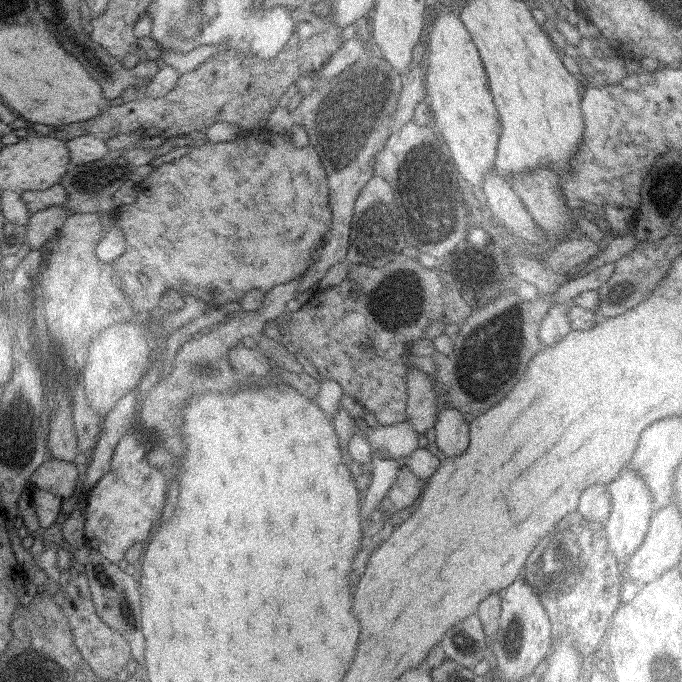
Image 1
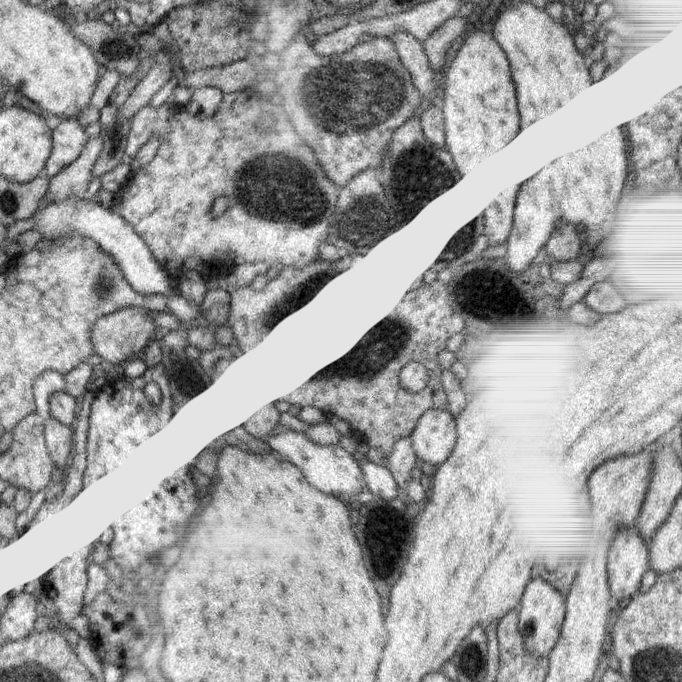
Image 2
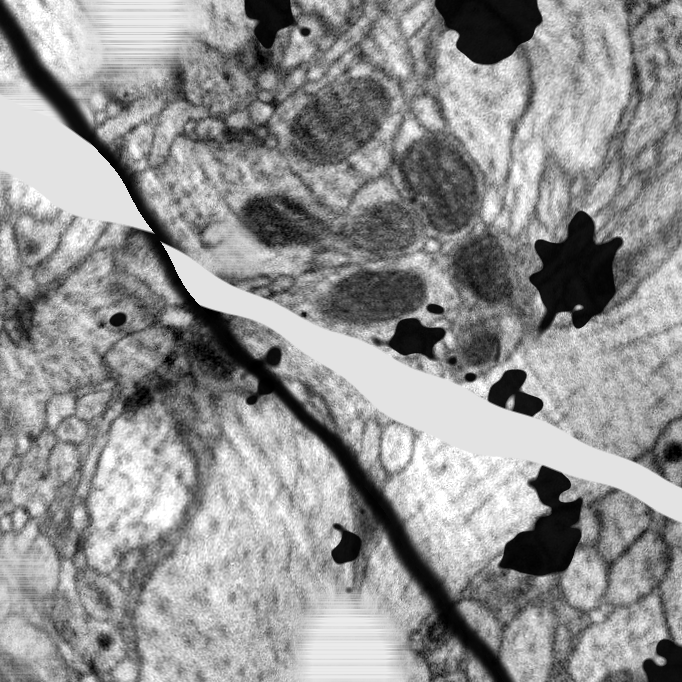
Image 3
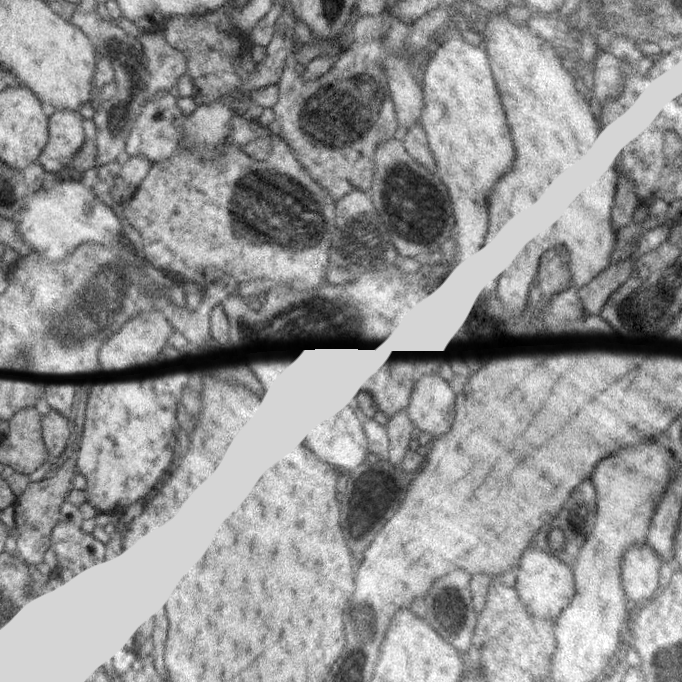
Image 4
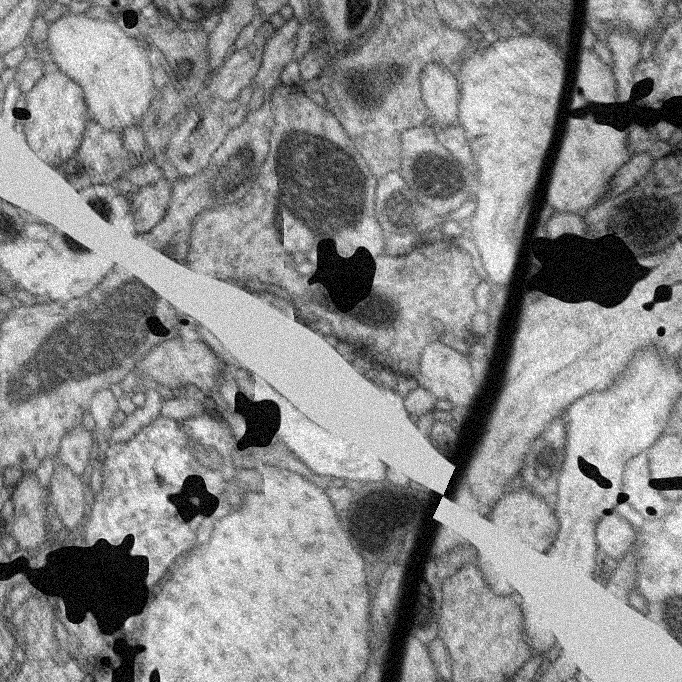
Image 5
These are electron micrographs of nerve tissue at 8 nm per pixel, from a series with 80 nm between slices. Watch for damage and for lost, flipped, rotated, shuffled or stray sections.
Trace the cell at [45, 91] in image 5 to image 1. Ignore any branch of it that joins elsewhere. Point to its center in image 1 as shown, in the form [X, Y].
[28, 165]

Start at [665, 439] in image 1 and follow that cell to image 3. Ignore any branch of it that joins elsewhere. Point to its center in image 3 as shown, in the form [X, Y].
[625, 519]

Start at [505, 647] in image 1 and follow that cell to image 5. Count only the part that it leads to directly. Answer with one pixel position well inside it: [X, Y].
[523, 526]

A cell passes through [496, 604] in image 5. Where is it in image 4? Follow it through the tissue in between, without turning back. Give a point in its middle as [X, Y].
[515, 642]

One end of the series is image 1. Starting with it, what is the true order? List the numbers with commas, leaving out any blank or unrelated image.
1, 3, 2, 4, 5

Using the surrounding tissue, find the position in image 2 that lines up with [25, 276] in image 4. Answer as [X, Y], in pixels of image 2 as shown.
[22, 268]

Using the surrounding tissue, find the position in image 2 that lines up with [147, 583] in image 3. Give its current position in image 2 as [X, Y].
[168, 575]

